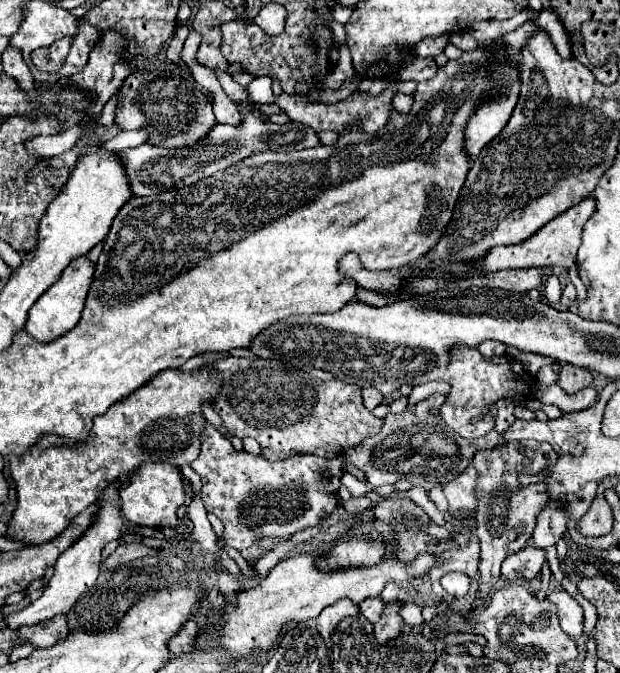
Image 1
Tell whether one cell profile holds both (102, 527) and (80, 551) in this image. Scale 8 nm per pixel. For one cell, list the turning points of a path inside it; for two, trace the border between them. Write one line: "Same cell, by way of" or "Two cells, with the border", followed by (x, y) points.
Same cell, by way of (93, 543)

